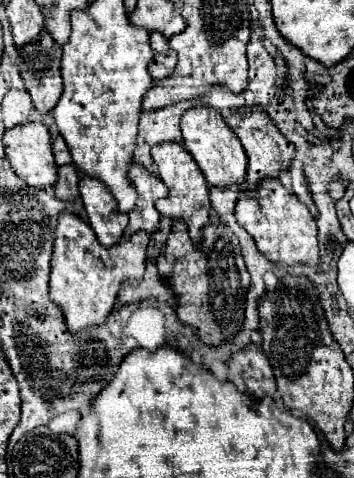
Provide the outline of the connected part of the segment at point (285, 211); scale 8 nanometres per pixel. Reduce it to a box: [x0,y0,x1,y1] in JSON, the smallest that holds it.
[236,180,320,268]

